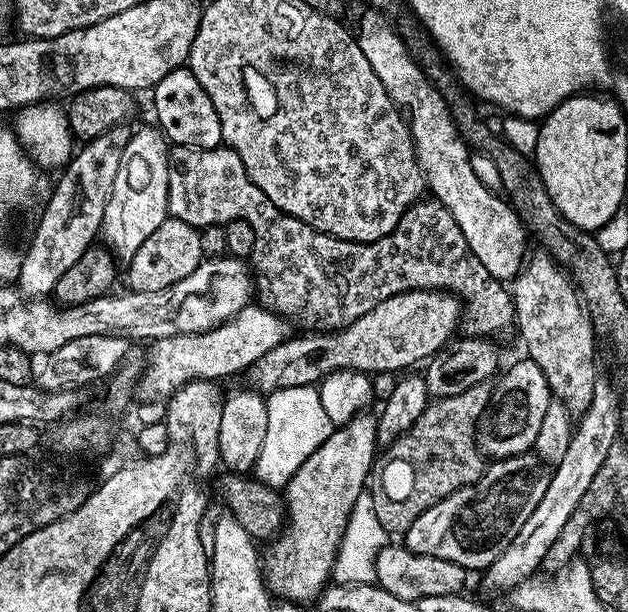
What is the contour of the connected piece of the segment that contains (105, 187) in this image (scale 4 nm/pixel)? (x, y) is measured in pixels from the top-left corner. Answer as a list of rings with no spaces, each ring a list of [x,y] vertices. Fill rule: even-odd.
[[[117,125],[104,135],[93,137],[71,156],[70,164],[61,170],[62,178],[50,202],[42,209],[34,238],[22,253],[16,285],[27,298],[44,299],[53,294],[64,271],[68,271],[68,267],[72,267],[72,263],[76,263],[76,259],[80,259],[80,255],[99,240],[104,207],[110,198],[112,183],[116,183],[116,171],[120,171],[122,152],[130,142],[130,135],[131,130],[126,125]]]

